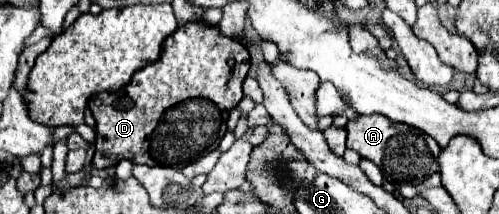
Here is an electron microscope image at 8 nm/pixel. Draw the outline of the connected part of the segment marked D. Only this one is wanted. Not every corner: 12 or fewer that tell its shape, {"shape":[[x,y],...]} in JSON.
{"shape":[[205,22],[89,100],[95,168],[159,166],[151,138],[191,98],[231,112],[249,52]]}

